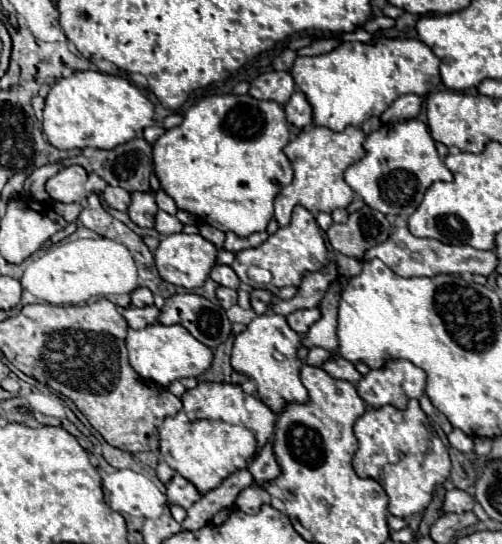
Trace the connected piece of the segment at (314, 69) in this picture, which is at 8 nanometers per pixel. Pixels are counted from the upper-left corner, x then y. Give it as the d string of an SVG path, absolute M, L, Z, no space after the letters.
M381 37L377 45L369 47L363 43L341 43L341 47L337 47L331 53L323 53L317 57L297 57L291 75L299 91L305 93L307 101L313 107L313 123L329 127L331 131L343 131L347 125L361 127L361 123L367 121L369 117L379 117L395 101L395 97L401 97L405 93L427 95L433 89L437 89L441 81L439 61L427 45L423 45L421 41L403 41L385 37Z

